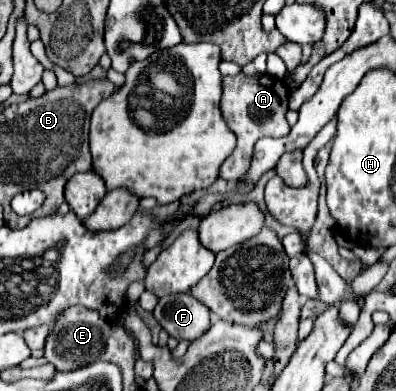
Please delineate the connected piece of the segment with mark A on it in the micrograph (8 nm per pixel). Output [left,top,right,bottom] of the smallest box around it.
[220,74,290,180]

